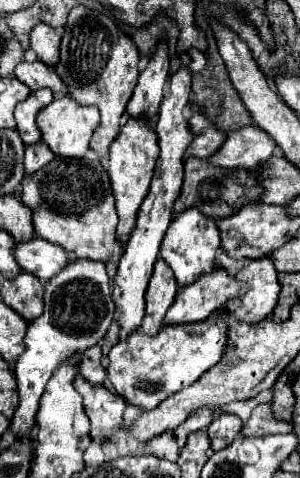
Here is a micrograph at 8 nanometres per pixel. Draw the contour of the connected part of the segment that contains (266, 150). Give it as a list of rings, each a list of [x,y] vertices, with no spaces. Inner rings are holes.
[[[244,126],[240,130],[232,130],[224,142],[224,146],[220,148],[220,154],[214,154],[214,162],[216,166],[226,166],[226,168],[254,168],[256,164],[266,162],[266,158],[272,156],[276,148],[276,142],[270,138],[268,132],[264,132],[258,126]]]

